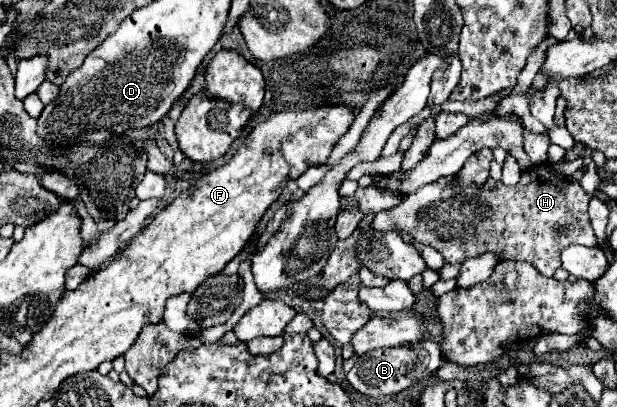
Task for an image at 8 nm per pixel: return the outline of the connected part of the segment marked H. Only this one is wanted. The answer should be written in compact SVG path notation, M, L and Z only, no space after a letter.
M543 162L541 170L539 166L525 170L515 186L505 186L493 178L489 178L485 186L459 184L455 176L439 178L437 182L419 188L415 194L409 194L403 200L403 206L379 212L371 222L371 230L401 230L415 242L441 252L449 264L493 252L501 260L525 260L543 276L553 276L561 266L559 258L563 248L569 244L597 244L587 204L589 196L579 186L579 180L567 178Z

